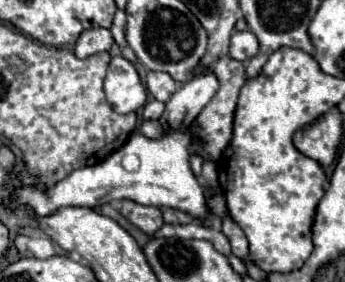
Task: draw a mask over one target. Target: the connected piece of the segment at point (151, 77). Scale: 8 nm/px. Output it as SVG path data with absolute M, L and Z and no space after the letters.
M150 71L150 73L146 75L146 87L148 87L148 91L150 91L158 101L164 101L164 103L166 103L166 101L176 93L178 83L172 81L172 77L170 77L168 73L154 73L154 71Z

